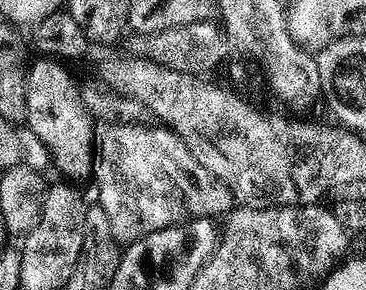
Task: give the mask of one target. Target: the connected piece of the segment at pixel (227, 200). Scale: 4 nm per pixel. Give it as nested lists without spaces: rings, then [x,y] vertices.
[[[111,123],[97,135],[97,162],[93,167],[93,180],[99,190],[98,206],[105,209],[109,225],[113,225],[113,237],[120,245],[137,242],[157,229],[174,227],[176,223],[186,223],[189,219],[210,219],[223,217],[232,210],[231,191],[219,179],[207,172],[189,153],[175,132],[162,125],[138,123]]]

